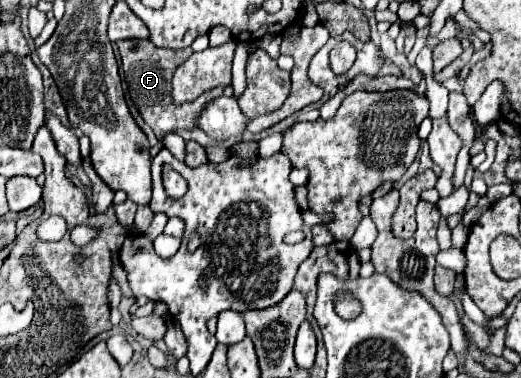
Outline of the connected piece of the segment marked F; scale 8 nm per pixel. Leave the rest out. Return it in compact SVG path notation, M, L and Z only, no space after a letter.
M122 40L118 42L118 52L122 56L122 70L126 76L128 92L136 108L140 110L144 122L154 130L158 140L162 142L166 134L184 128L184 130L194 130L198 128L198 118L202 110L216 98L216 96L200 96L198 100L182 106L174 106L170 100L170 80L174 74L174 68L182 64L184 60L190 58L192 48L186 50L168 50L168 48L158 48L150 40Z

